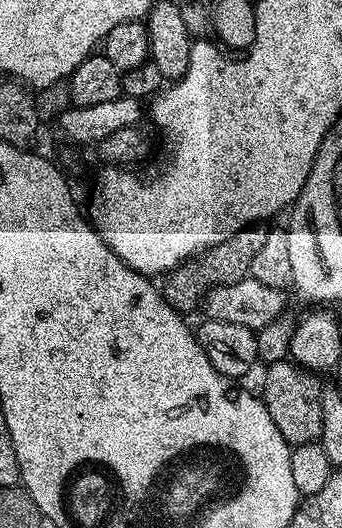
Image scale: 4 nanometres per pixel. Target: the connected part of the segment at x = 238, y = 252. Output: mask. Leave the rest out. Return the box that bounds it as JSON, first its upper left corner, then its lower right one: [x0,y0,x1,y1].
[160,226,266,314]

